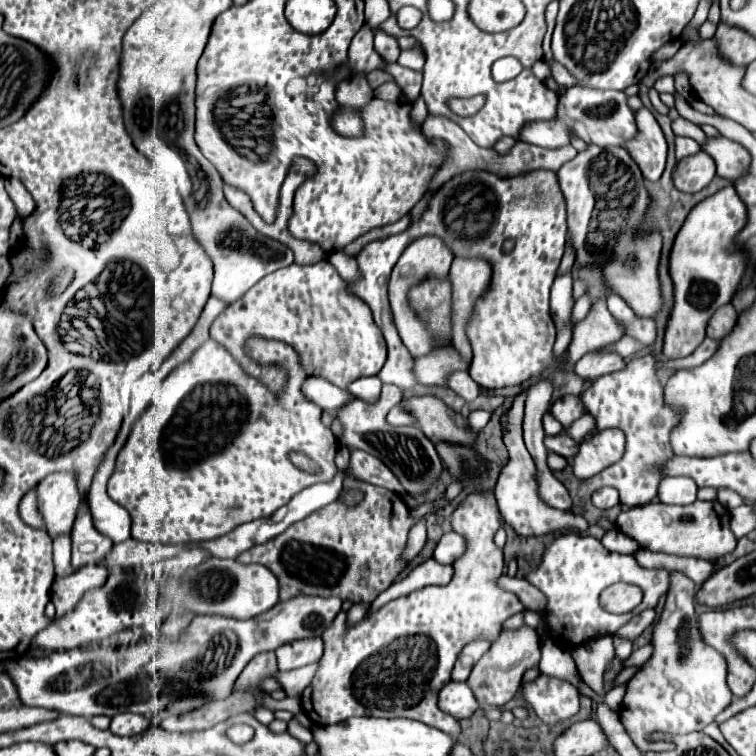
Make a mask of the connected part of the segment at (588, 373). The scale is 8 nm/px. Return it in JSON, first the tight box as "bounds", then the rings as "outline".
{"bounds":[576,351,626,379],"outline":[[[590,351],[576,363],[576,373],[586,379],[598,379],[600,375],[620,371],[626,361],[616,351]]]}

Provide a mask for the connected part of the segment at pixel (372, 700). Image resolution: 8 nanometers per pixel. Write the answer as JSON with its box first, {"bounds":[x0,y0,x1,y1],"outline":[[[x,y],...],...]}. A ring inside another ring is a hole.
{"bounds":[300,493,524,737],"outline":[[[472,493],[452,515],[452,529],[466,539],[466,551],[454,563],[454,577],[444,587],[422,587],[406,597],[398,597],[380,609],[372,611],[356,625],[348,625],[346,611],[340,611],[332,625],[324,631],[324,655],[318,663],[318,671],[300,697],[302,711],[314,725],[336,725],[350,717],[408,717],[436,727],[452,737],[458,737],[458,721],[442,713],[438,707],[438,693],[450,681],[452,667],[460,655],[460,649],[468,641],[484,639],[492,643],[502,631],[502,623],[520,613],[524,605],[520,599],[502,589],[498,579],[504,571],[502,549],[494,545],[494,533],[500,529],[500,513],[494,501],[494,493]]]}

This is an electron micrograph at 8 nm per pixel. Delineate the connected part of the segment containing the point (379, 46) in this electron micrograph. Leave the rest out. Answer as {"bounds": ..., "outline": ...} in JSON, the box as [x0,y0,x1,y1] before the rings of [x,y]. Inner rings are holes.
{"bounds":[374,29,400,63],"outline":[[[374,29],[374,47],[386,63],[394,63],[400,54],[400,47],[394,37],[386,35],[382,29]]]}

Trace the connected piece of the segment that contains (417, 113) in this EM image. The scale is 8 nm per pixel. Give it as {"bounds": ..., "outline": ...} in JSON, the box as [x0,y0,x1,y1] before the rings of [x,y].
{"bounds":[411,99,428,126],"outline":[[[417,99],[413,103],[413,109],[411,111],[411,120],[413,125],[422,126],[428,115],[428,109],[423,99]]]}

